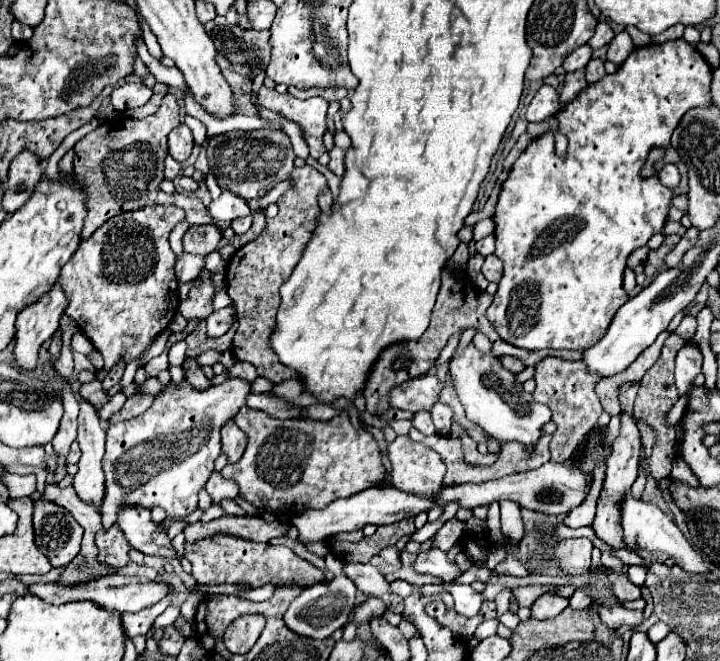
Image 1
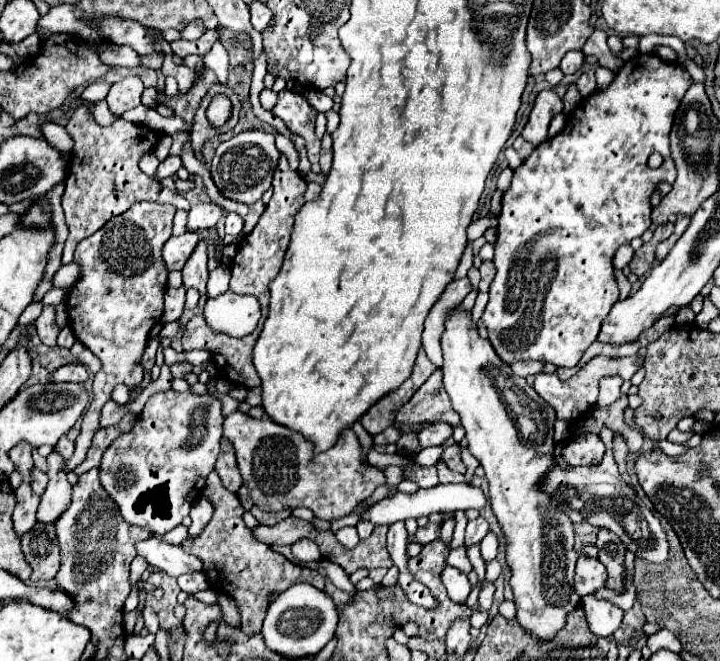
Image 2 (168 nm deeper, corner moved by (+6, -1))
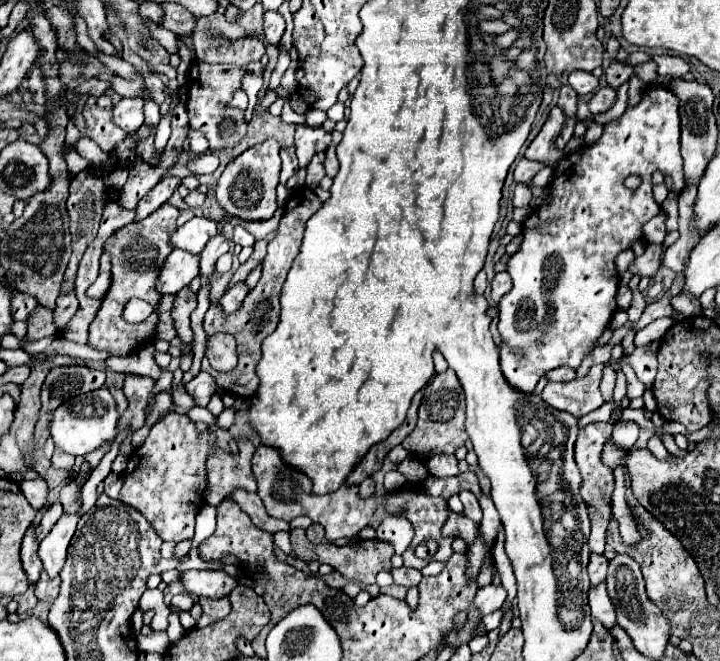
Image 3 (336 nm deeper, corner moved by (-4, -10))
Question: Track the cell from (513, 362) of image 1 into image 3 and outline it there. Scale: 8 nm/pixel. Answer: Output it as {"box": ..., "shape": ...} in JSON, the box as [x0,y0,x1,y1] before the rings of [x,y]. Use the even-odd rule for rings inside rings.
{"box":[547,366,575,382],"shape":[[[561,366],[561,368],[555,368],[547,374],[547,380],[551,382],[569,382],[575,378],[575,370],[573,368],[567,368],[567,366]]]}

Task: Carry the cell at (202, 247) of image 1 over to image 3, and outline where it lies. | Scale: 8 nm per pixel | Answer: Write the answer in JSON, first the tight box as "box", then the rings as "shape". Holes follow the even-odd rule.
{"box":[155,250,199,294],"shape":[[[173,250],[159,270],[155,290],[159,294],[177,294],[195,276],[199,276],[199,256],[187,254],[183,250]]]}

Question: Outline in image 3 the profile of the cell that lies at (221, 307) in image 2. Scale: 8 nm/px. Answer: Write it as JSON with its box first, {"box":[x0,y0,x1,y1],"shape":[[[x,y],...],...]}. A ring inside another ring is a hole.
{"box":[219,282,249,314],"shape":[[[237,282],[231,288],[227,288],[227,292],[223,294],[223,298],[219,300],[219,304],[223,306],[223,312],[231,314],[231,312],[239,310],[239,306],[241,306],[243,298],[247,296],[247,292],[249,292],[249,288],[247,288],[245,282]]]}

